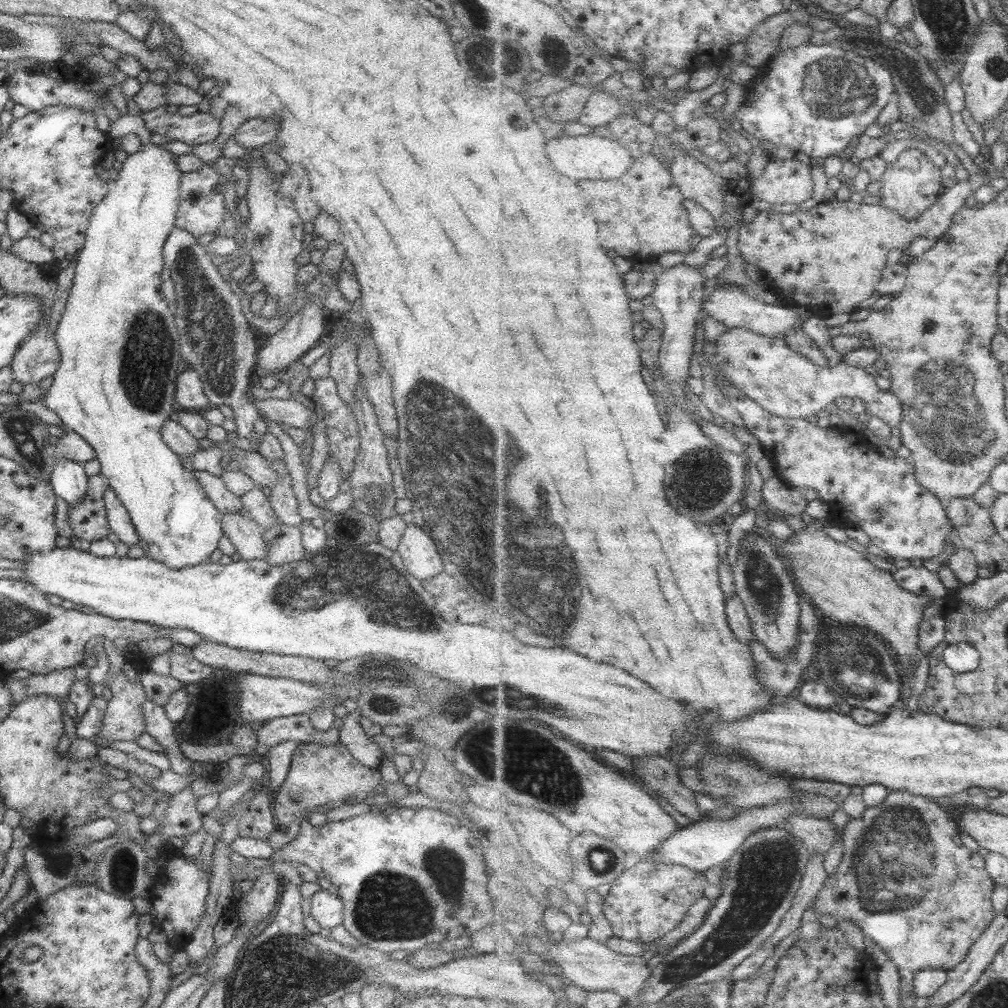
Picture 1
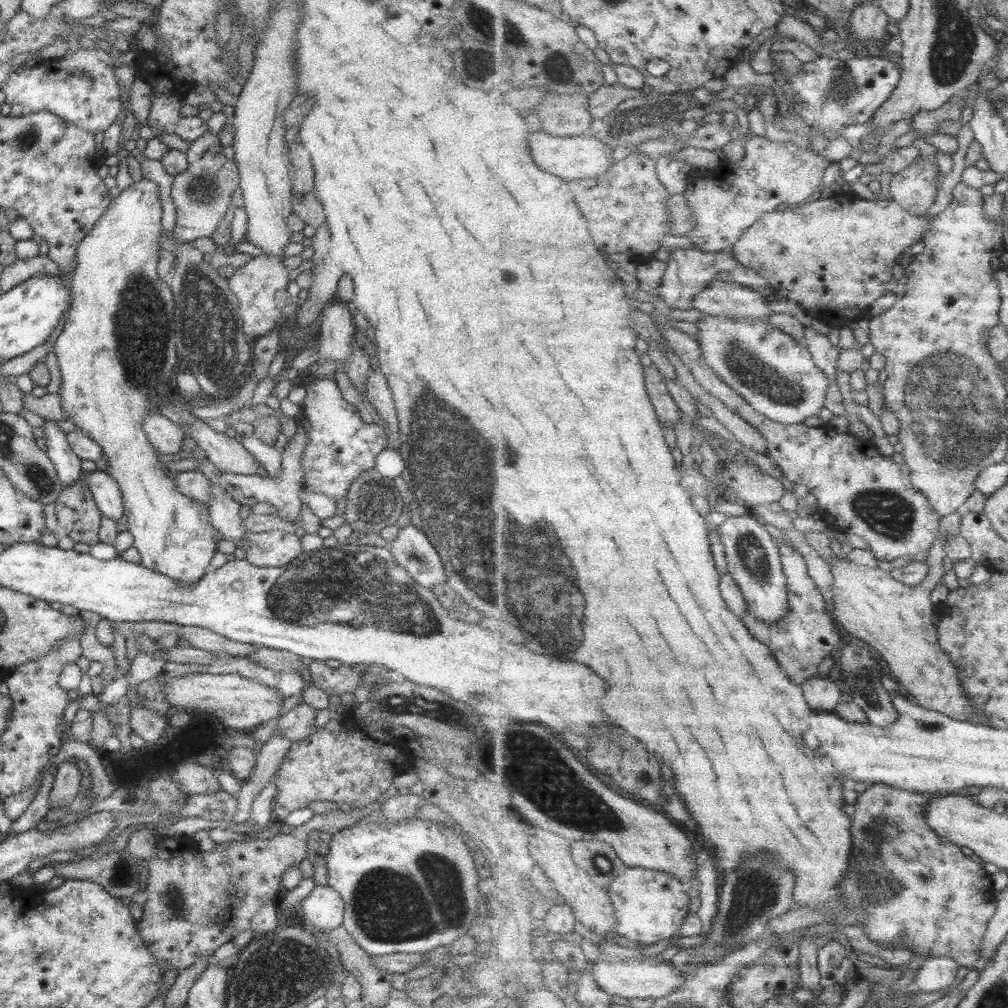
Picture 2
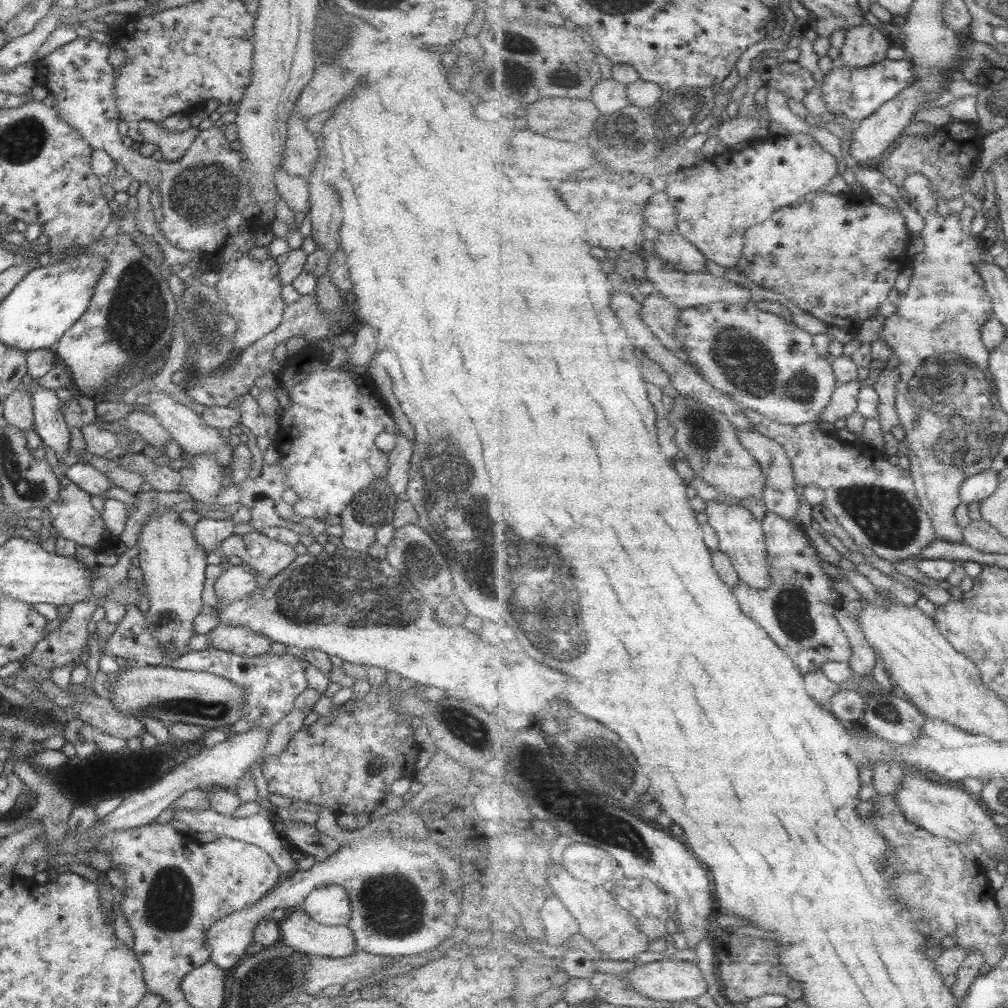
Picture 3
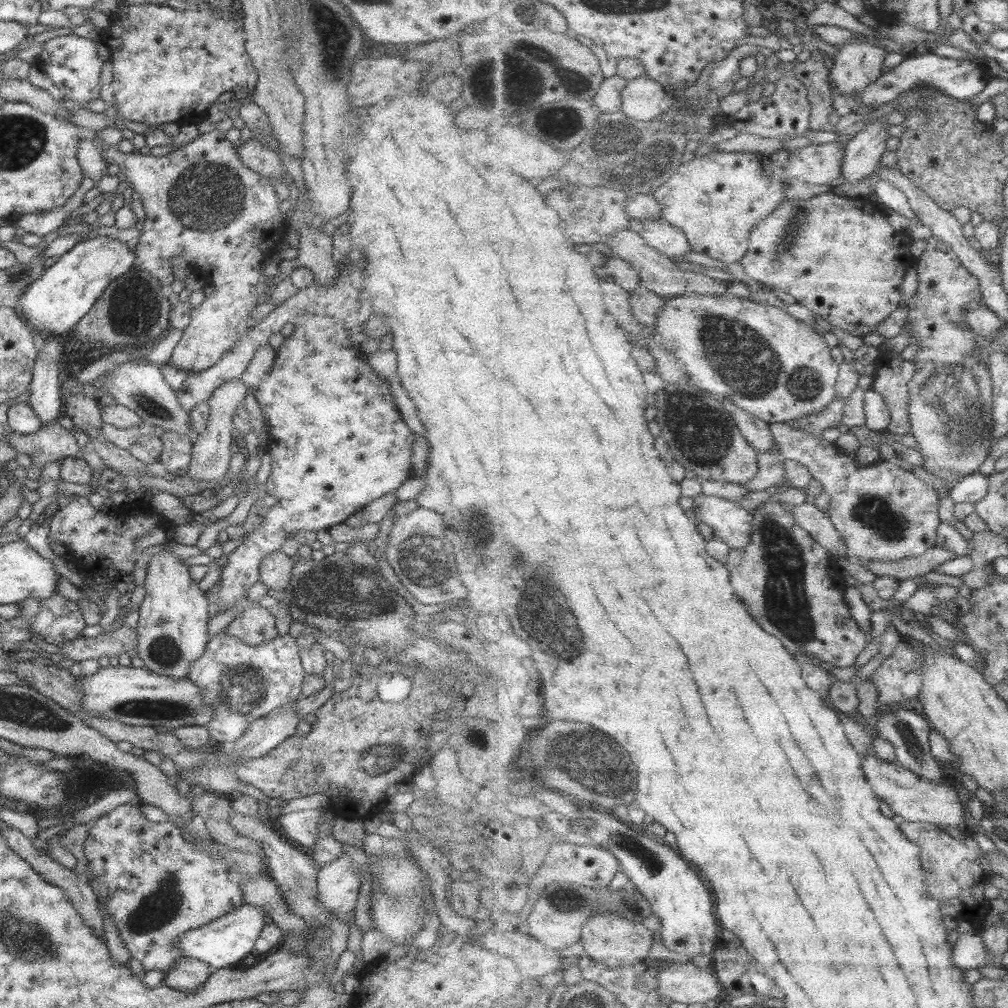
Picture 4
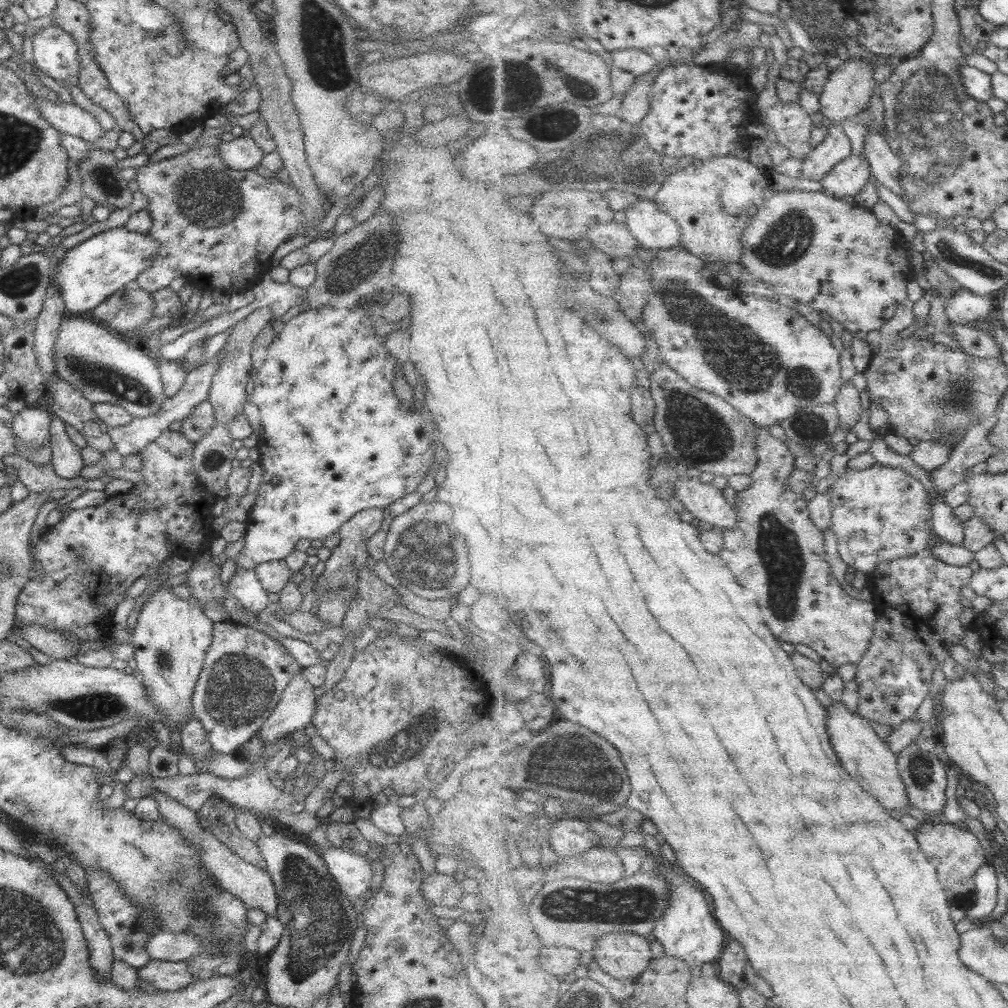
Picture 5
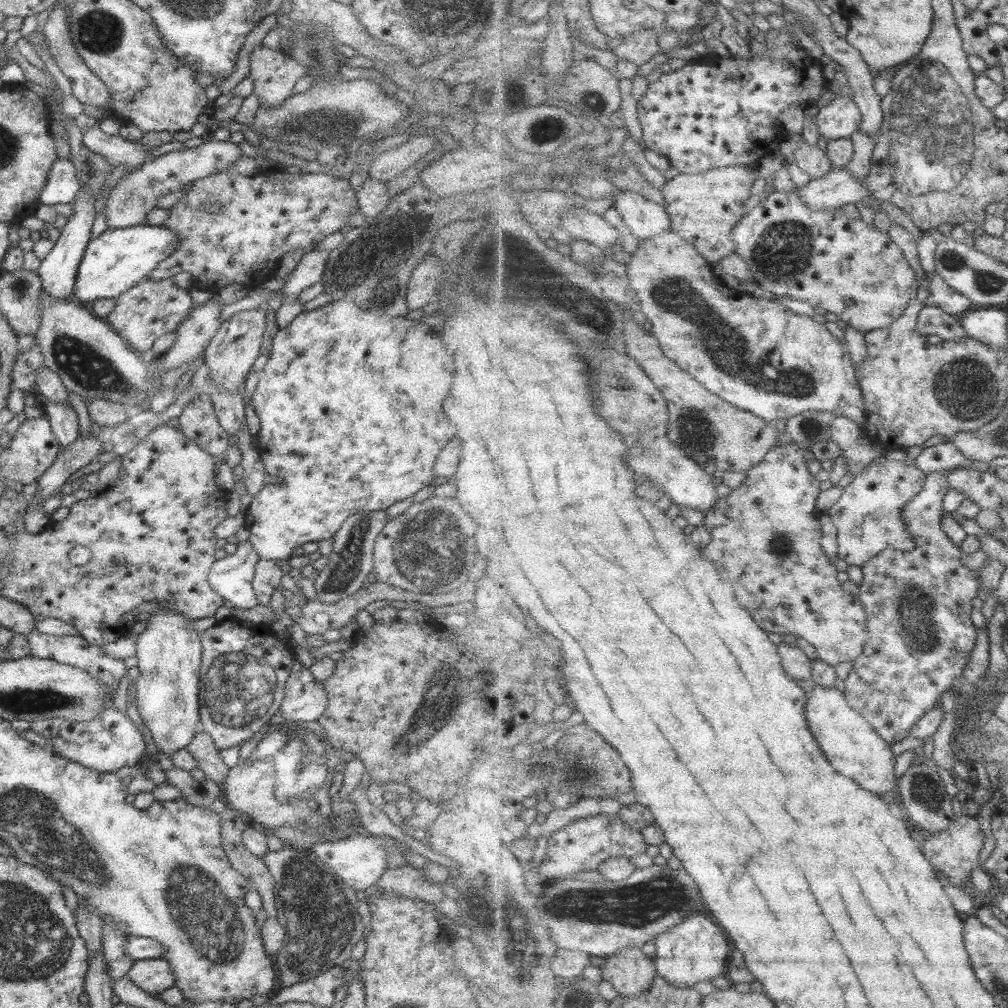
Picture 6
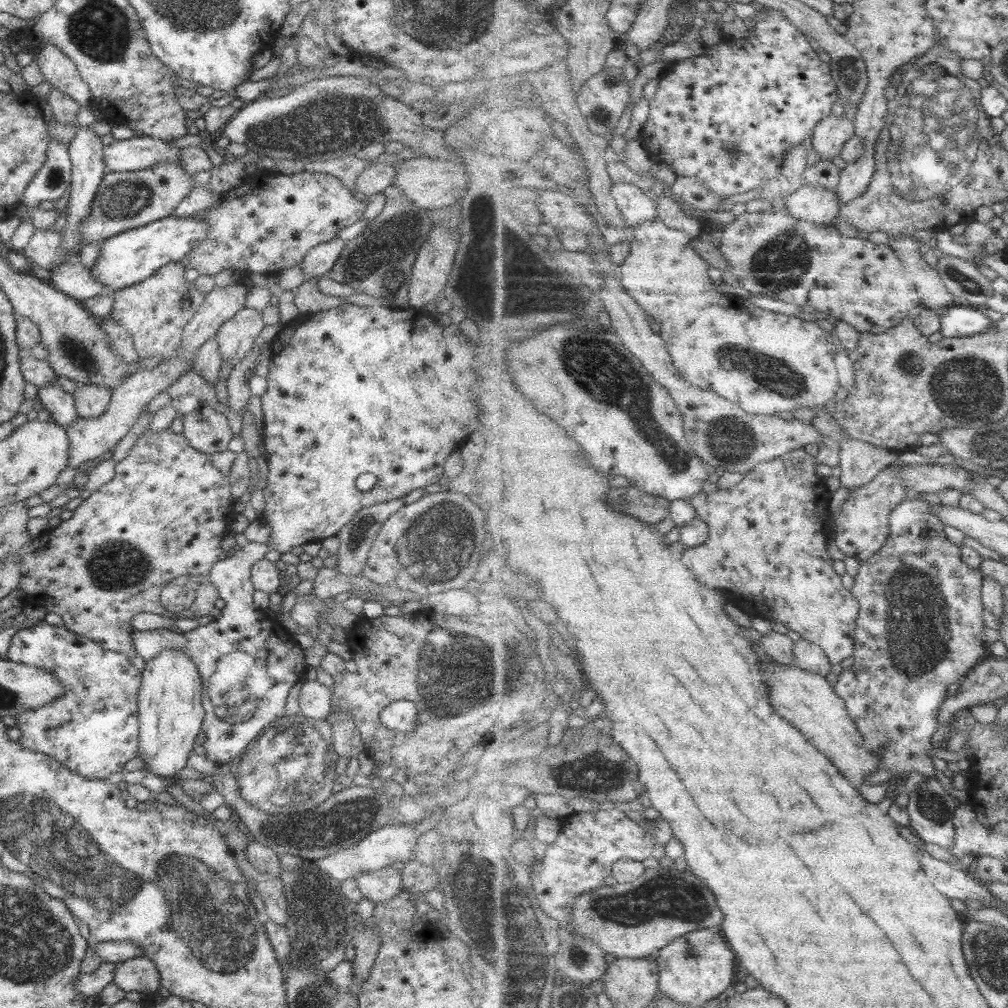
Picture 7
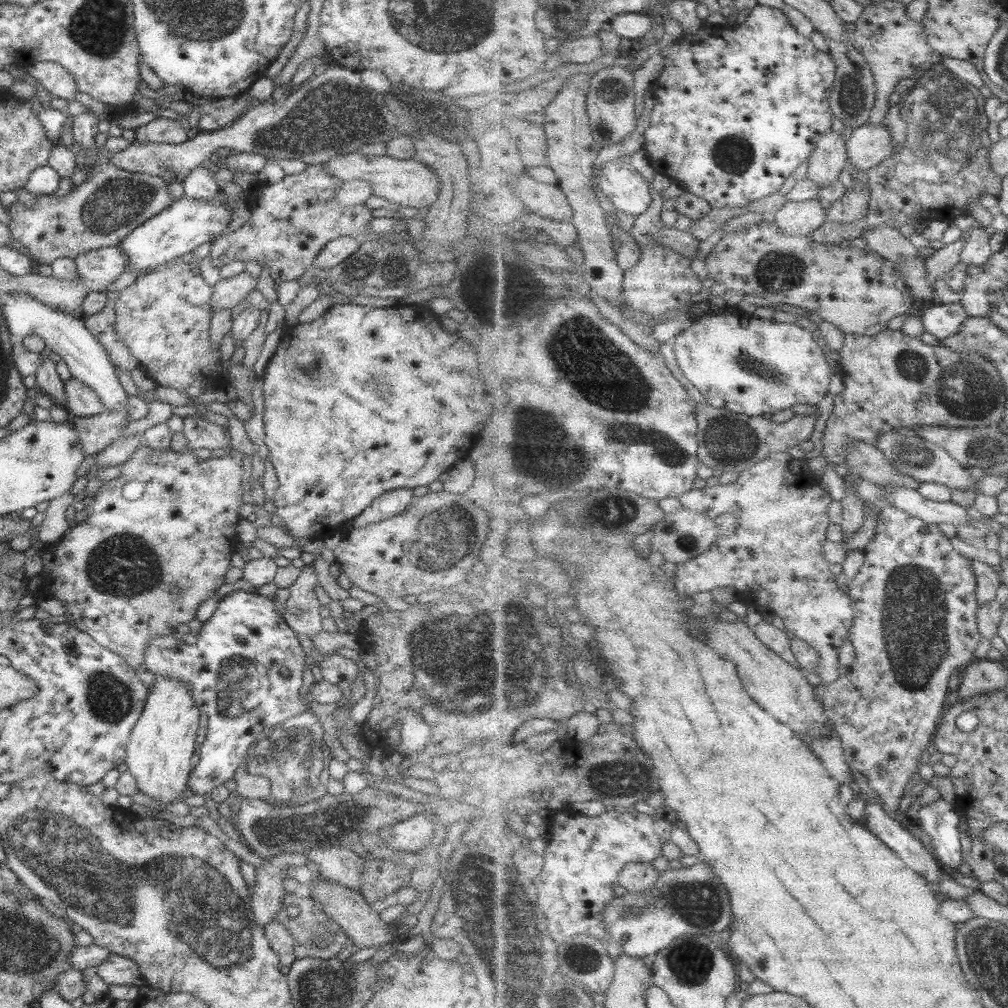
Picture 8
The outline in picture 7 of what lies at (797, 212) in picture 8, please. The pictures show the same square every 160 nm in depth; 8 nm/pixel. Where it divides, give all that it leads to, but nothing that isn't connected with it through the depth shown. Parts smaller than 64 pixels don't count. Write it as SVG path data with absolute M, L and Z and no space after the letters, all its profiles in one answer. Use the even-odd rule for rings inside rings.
M802 182L799 188L785 198L789 215L807 222L833 224L841 212L840 195L824 186Z

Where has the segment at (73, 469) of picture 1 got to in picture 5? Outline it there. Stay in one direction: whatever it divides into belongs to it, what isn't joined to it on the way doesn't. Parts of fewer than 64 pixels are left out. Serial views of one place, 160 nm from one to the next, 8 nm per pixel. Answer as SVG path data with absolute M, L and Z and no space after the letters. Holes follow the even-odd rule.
M51 283L45 291L42 300L42 309L35 318L33 326L34 353L37 364L44 374L44 380L53 375L54 360L52 357L52 346L57 334L57 329L61 319L65 317L65 307L63 306L60 290L57 285Z

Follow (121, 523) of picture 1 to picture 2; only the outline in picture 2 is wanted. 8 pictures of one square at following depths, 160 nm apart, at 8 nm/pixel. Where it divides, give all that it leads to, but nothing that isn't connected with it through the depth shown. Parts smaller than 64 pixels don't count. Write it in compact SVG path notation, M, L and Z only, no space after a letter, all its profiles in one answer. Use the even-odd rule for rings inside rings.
M102 471L82 472L81 480L89 487L101 516L117 522L122 516L122 496L113 478Z

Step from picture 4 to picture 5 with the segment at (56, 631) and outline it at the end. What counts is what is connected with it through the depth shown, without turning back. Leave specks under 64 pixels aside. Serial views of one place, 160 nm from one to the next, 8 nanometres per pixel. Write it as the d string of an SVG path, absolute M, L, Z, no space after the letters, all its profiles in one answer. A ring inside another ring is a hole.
M163 430L139 453L141 457L139 484L134 484L126 493L108 497L101 505L64 510L59 521L50 526L31 548L30 560L41 575L29 579L16 596L15 622L19 625L35 623L57 632L67 631L89 643L101 642L110 634L112 614L115 606L125 598L127 588L137 578L146 576L147 570L152 566L157 566L172 555L179 554L193 556L193 562L184 572L186 574L184 584L189 586L190 600L198 606L222 605L226 590L220 578L220 560L198 558L210 550L209 541L213 541L216 536L211 528L211 521L215 517L211 514L211 508L217 497L206 491L198 481L191 462L193 448L194 444L187 441L180 432ZM75 548L95 548L97 552L93 554L91 560L81 561L80 556L73 555Z

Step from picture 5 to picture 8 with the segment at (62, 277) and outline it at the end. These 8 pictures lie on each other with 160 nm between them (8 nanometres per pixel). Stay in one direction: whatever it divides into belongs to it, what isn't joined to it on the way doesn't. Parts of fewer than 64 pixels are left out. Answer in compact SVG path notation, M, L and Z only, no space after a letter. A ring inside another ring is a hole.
M217 195L217 200L213 202L191 199L187 197L176 199L169 208L143 221L124 236L117 246L126 254L127 269L145 274L162 268L166 262L173 262L174 258L191 254L191 251L203 242L213 241L225 233L231 218L231 210L227 206L225 196Z

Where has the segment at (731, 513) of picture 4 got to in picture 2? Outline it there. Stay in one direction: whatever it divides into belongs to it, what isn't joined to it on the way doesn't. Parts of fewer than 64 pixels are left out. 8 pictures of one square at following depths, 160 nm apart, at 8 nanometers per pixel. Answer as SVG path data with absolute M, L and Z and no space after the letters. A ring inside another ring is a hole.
M748 512L747 515L729 516L718 528L725 549L727 572L741 587L749 612L770 625L784 620L792 612L788 601L788 575L784 573L780 546L768 526Z

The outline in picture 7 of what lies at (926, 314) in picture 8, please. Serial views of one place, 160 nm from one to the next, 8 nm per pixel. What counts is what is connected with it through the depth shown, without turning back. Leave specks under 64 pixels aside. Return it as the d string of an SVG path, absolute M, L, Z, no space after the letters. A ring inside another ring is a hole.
M959 302L956 306L946 308L941 312L940 333L944 337L962 336L968 337L985 332L996 322L993 322L989 316L983 312L977 311L976 308L963 305Z

